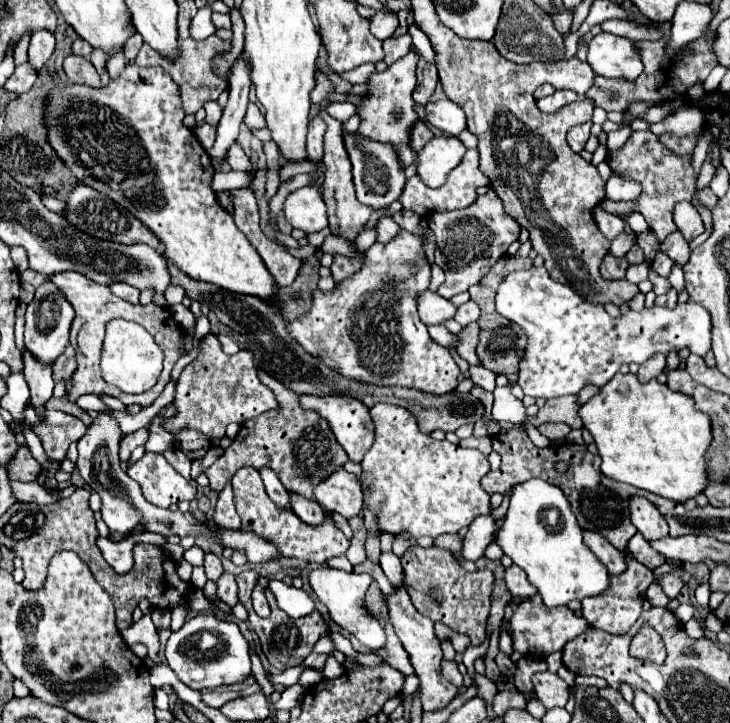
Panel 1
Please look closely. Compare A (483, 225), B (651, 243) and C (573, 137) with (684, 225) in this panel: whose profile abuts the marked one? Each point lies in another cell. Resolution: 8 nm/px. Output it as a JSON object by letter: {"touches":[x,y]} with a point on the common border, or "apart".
{"A":"apart","B":"apart","C":"apart"}

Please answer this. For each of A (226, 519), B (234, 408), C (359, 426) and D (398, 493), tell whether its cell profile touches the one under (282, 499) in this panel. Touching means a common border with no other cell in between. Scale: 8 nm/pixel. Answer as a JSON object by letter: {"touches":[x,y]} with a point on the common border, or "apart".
{"A":"apart","B":"apart","C":"apart","D":"apart"}

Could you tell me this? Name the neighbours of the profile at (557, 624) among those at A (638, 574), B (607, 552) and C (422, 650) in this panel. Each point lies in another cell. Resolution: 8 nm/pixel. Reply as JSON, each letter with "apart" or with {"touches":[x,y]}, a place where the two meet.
{"A":{"touches":[585,620]},"B":"apart","C":"apart"}

